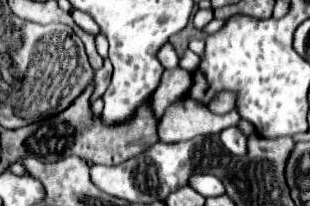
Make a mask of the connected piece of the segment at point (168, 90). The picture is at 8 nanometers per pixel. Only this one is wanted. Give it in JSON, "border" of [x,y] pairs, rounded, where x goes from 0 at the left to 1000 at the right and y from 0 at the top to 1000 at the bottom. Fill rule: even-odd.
{"border":[[[568,325],[555,345],[529,345],[510,432],[484,471],[484,481],[497,481],[497,490],[484,490],[497,568],[516,587],[529,529],[542,510],[555,510],[561,490],[587,481],[600,461],[600,442],[613,432],[613,413],[619,413],[619,364],[600,335]]]}

